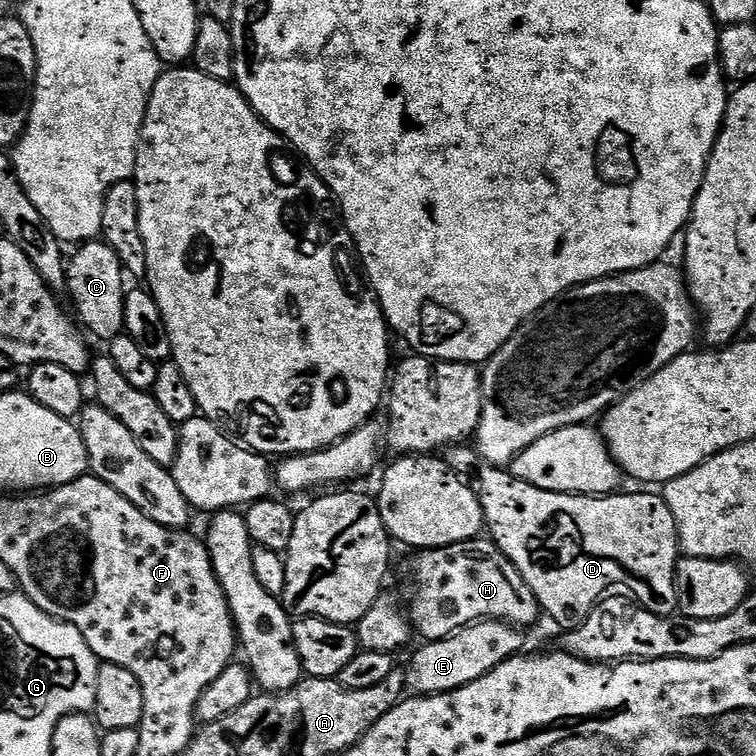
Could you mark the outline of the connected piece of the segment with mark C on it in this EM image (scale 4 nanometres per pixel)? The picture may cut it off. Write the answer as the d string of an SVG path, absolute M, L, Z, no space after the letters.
M85 242L73 252L76 253L73 256L71 253L66 264L66 292L72 295L72 304L76 307L75 319L89 337L97 336L101 342L110 341L124 332L126 273L120 266L120 259L106 243Z

